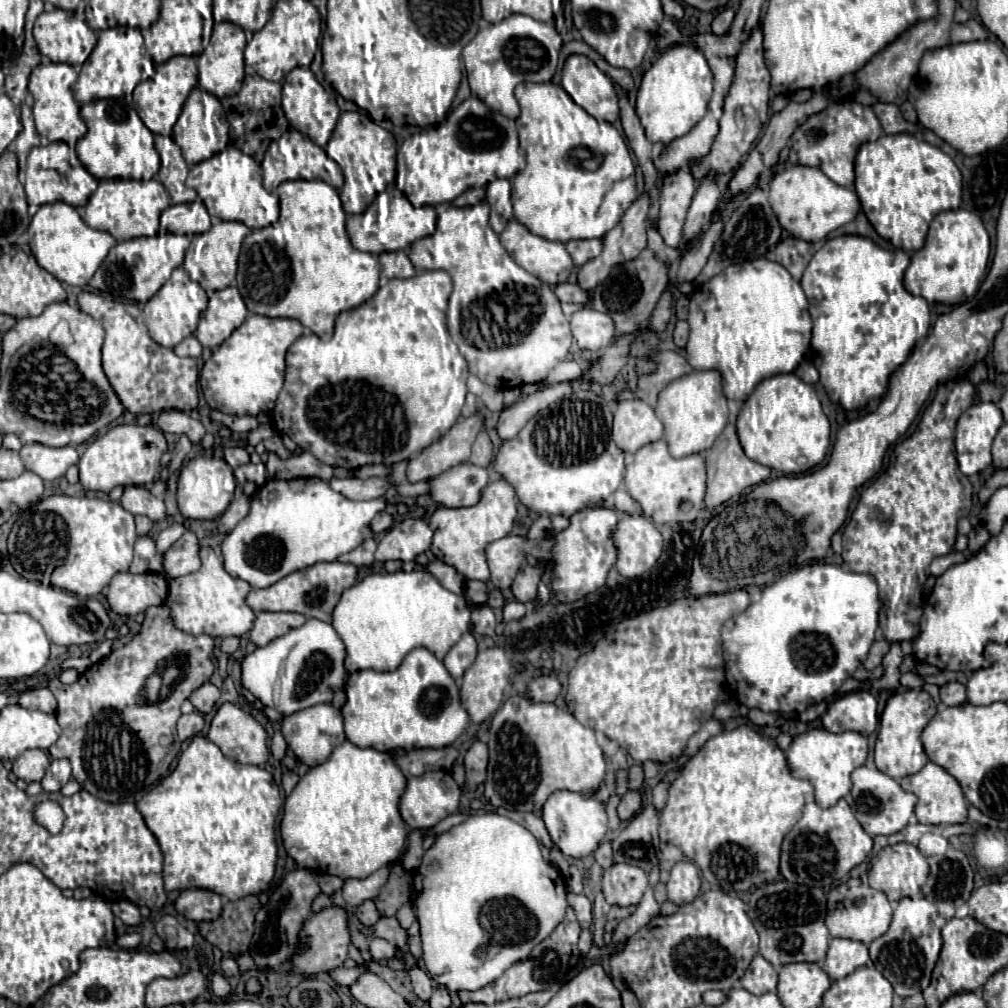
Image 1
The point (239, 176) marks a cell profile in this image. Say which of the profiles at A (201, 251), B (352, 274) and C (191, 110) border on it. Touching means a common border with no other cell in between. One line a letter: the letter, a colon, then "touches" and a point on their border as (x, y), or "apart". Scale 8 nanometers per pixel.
A: touches (234, 220)
B: touches (268, 225)
C: touches (210, 155)

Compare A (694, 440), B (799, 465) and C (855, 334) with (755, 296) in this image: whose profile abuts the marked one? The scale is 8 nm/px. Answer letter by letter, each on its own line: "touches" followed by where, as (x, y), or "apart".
A: touches (721, 380)
B: touches (765, 378)
C: touches (808, 311)

